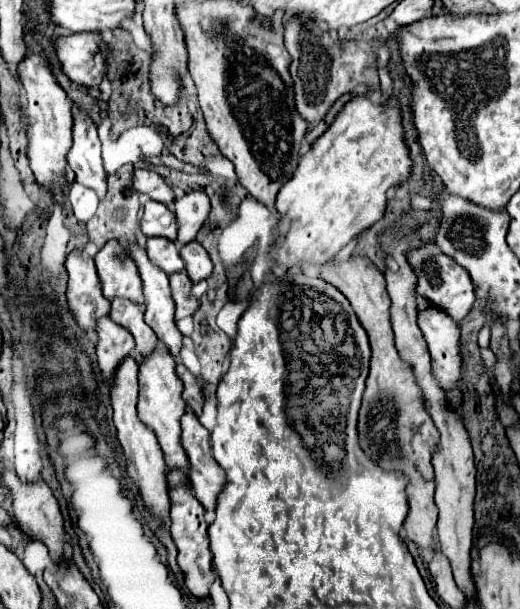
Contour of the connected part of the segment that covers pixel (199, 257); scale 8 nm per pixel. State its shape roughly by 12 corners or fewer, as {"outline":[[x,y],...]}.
{"outline":[[193,242],[181,246],[193,284],[213,270],[205,248]]}

